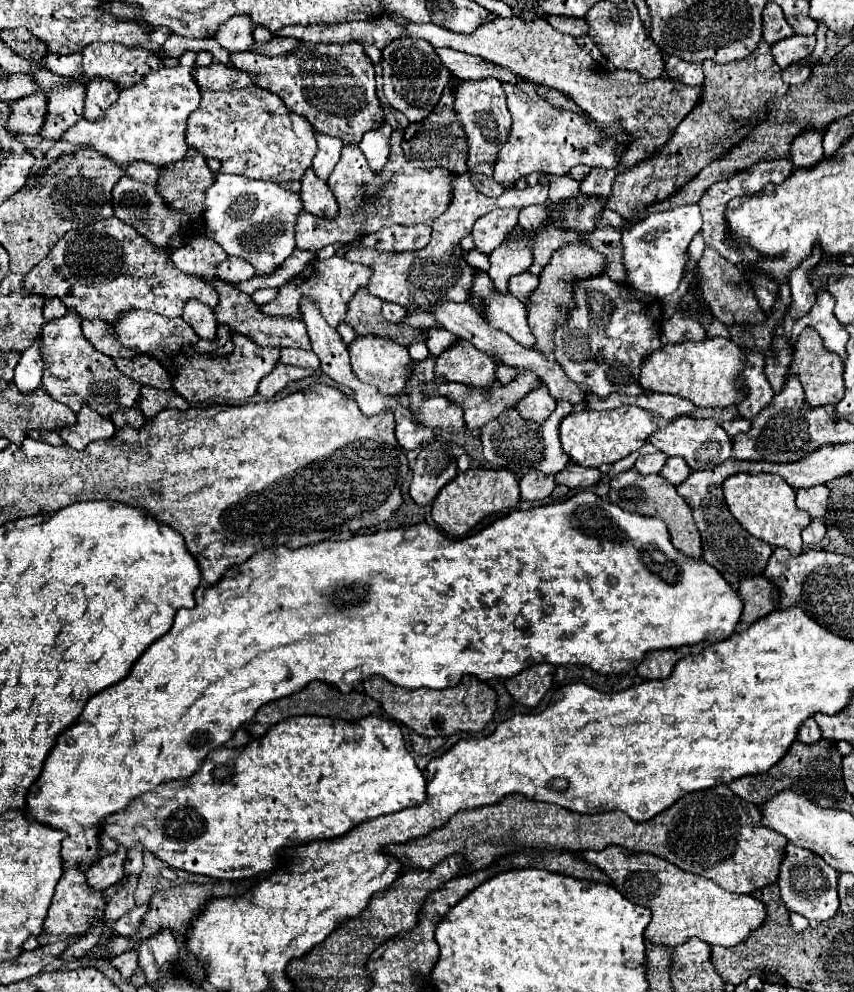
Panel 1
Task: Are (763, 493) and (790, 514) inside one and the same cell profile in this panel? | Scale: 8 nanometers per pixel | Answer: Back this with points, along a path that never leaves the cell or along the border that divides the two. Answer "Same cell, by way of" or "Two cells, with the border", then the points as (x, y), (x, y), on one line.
Same cell, by way of (771, 495), (791, 510)

